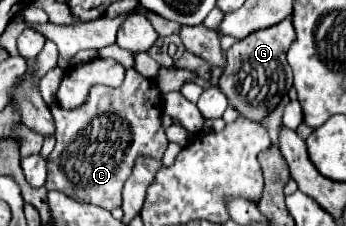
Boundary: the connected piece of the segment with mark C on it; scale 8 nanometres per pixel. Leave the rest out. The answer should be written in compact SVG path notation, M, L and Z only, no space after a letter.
M127 70L119 88L95 84L83 106L75 110L51 108L57 144L47 158L47 190L73 196L105 210L121 206L121 190L139 156L163 158L167 138L161 128L161 92L137 70Z

